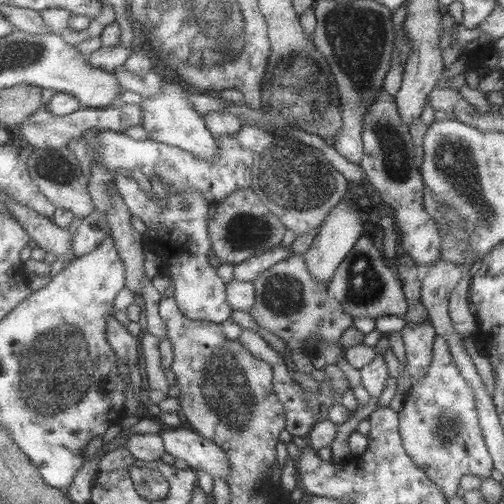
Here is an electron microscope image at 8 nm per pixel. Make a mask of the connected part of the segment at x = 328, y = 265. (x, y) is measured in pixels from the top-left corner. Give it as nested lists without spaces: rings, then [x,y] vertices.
[[[346,196],[340,204],[333,208],[329,216],[319,227],[319,234],[315,238],[312,247],[304,254],[309,272],[317,278],[317,282],[331,282],[340,264],[349,256],[349,253],[356,248],[357,241],[365,232],[363,231],[363,220],[359,216],[359,210],[351,205],[351,200]]]

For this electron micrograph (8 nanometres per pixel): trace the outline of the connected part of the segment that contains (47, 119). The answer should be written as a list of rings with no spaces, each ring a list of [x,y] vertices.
[[[121,103],[99,109],[87,107],[65,117],[54,116],[48,108],[49,106],[44,104],[35,115],[23,120],[21,126],[14,130],[24,137],[29,145],[41,149],[61,148],[67,146],[73,140],[82,141],[83,134],[89,132],[89,130],[113,130],[122,133],[131,126],[143,125],[144,119],[141,104]]]

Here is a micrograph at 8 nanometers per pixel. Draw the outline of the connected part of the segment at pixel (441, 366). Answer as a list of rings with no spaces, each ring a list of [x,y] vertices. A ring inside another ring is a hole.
[[[439,335],[434,345],[434,360],[427,377],[421,381],[412,380],[411,391],[405,396],[400,412],[400,429],[405,449],[417,466],[425,469],[433,482],[444,490],[447,498],[457,494],[457,490],[461,488],[459,484],[461,484],[463,474],[475,474],[483,480],[485,477],[491,477],[491,472],[495,467],[484,436],[484,428],[480,423],[477,394],[468,384],[468,380],[461,375],[456,363],[448,340]]]

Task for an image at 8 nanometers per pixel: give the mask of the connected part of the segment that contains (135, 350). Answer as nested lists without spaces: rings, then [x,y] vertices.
[[[108,316],[108,342],[121,358],[126,366],[130,367],[133,363],[137,363],[139,358],[140,338],[133,336],[127,326],[124,326],[115,316]]]

